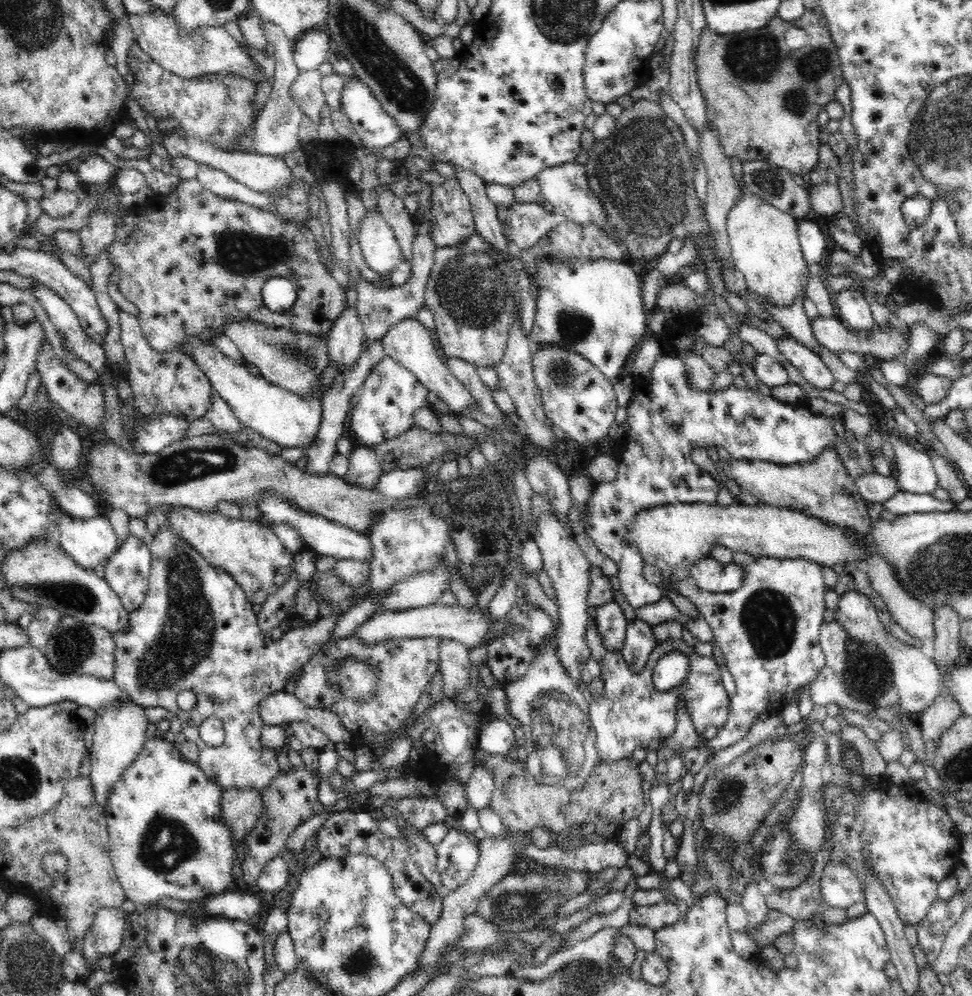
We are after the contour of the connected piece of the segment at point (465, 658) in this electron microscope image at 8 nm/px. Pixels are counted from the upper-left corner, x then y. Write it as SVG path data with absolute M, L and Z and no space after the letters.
M443 639L439 646L439 672L442 674L442 692L446 698L456 701L456 696L464 692L469 684L470 674L470 648L452 639Z

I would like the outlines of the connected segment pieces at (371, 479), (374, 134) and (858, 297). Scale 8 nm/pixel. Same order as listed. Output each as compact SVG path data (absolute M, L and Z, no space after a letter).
M358 446L350 454L350 468L343 477L344 481L351 486L362 489L375 489L382 473L380 461L370 448Z
M348 76L341 92L344 113L353 123L364 147L372 152L386 148L404 134L396 120L383 112L372 89L356 76Z
M843 289L834 293L834 303L837 307L837 317L846 328L855 330L872 330L876 327L870 305L858 289Z

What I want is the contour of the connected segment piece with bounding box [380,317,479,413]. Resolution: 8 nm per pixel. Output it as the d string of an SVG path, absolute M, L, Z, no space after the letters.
M408 317L391 326L382 336L382 347L386 356L404 365L408 371L418 377L418 380L426 385L429 391L436 394L448 404L449 408L456 413L462 413L468 406L479 410L477 400L470 394L465 386L450 372L437 347L434 347L434 339L430 330L426 329L416 317Z

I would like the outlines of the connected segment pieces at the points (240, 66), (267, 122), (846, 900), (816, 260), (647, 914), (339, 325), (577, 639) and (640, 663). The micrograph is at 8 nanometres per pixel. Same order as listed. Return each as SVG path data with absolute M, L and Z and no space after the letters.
M158 9L150 15L126 13L132 31L137 38L136 43L150 55L153 60L168 72L180 78L196 78L206 74L235 74L262 85L258 67L250 60L245 50L226 32L224 28L198 26L186 35L178 29L172 10Z
M262 19L260 21L264 37L274 46L275 77L271 93L267 98L266 105L262 109L253 137L253 146L261 155L286 156L300 147L300 124L302 124L302 112L297 103L290 98L288 90L299 75L298 67L293 59L293 45L288 41L287 35L277 24Z
M827 863L820 881L820 894L826 907L848 908L856 902L864 902L860 880L848 864Z
M817 219L798 220L797 229L804 259L813 268L821 266L828 258L829 250Z
M669 900L652 906L635 905L629 911L631 925L647 926L653 931L658 931L664 926L674 926L679 918L681 917L677 905Z
M346 303L343 312L332 323L324 338L328 345L330 363L338 367L338 373L344 369L353 369L354 363L361 357L364 338L365 332L357 308L352 309Z
M543 515L539 519L537 530L532 535L539 546L543 568L550 577L550 582L556 594L556 608L558 611L558 627L554 638L556 643L556 656L564 670L571 678L572 684L578 687L582 680L582 662L590 658L590 648L586 643L586 628L589 624L588 594L591 582L590 562L584 552L580 551L576 541L570 539L569 532L559 521L556 515Z
M637 617L634 622L627 622L625 643L619 652L625 658L628 668L634 674L638 674L644 670L644 666L646 666L646 662L657 644L658 642L653 635L653 626L644 621L642 617Z

